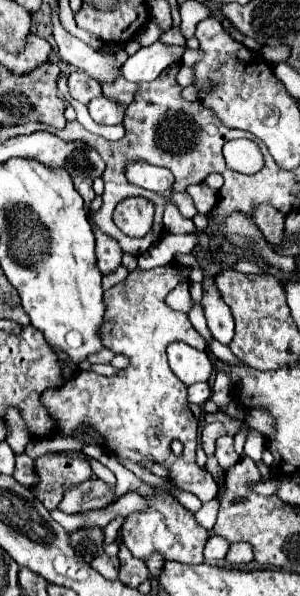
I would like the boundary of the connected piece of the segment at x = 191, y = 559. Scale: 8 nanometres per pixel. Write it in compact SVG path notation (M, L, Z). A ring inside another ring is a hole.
M152 487L154 493L144 495L148 509L144 513L134 513L124 519L124 525L120 527L120 535L124 545L134 553L138 559L148 561L152 551L160 551L164 559L174 559L178 563L186 565L198 565L204 561L204 545L208 539L208 531L198 525L192 511L188 511L170 491Z

